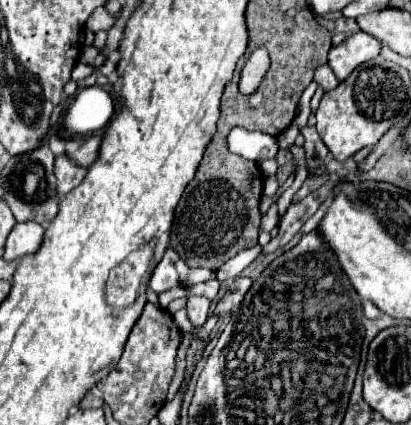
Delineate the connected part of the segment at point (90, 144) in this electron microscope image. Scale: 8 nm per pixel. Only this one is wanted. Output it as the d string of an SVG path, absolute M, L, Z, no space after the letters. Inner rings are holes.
M77 137L65 143L65 155L79 167L89 167L97 159L101 137Z

